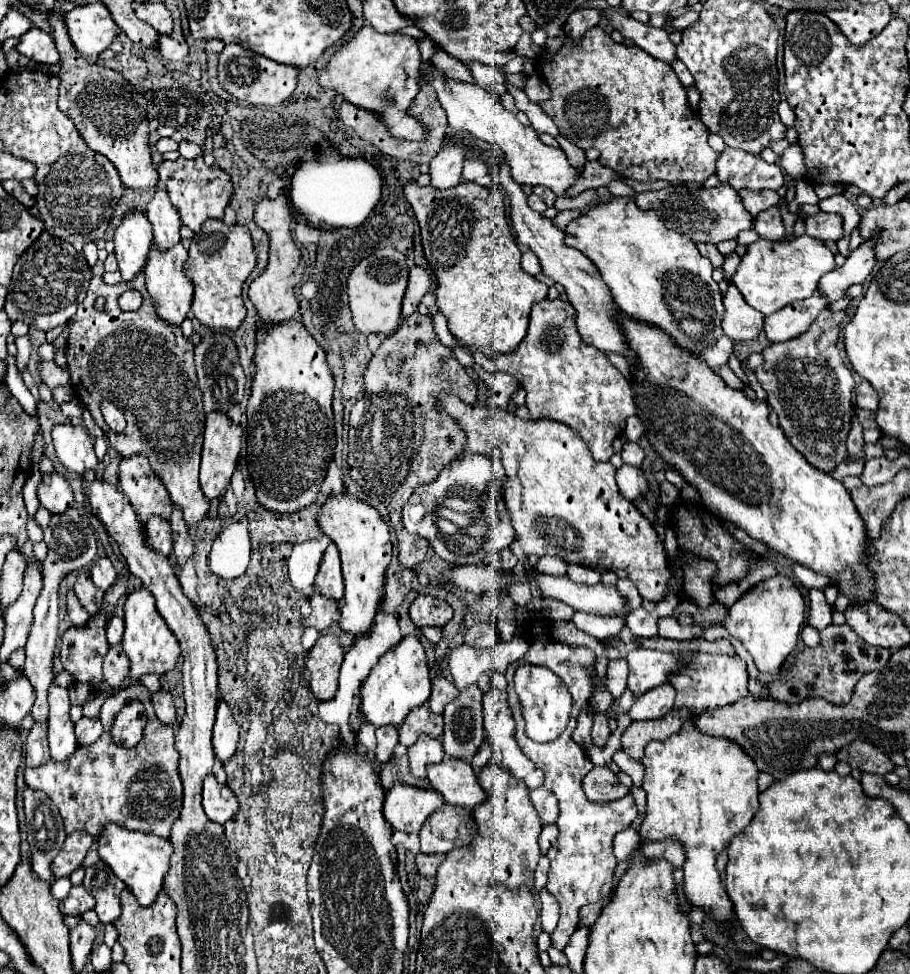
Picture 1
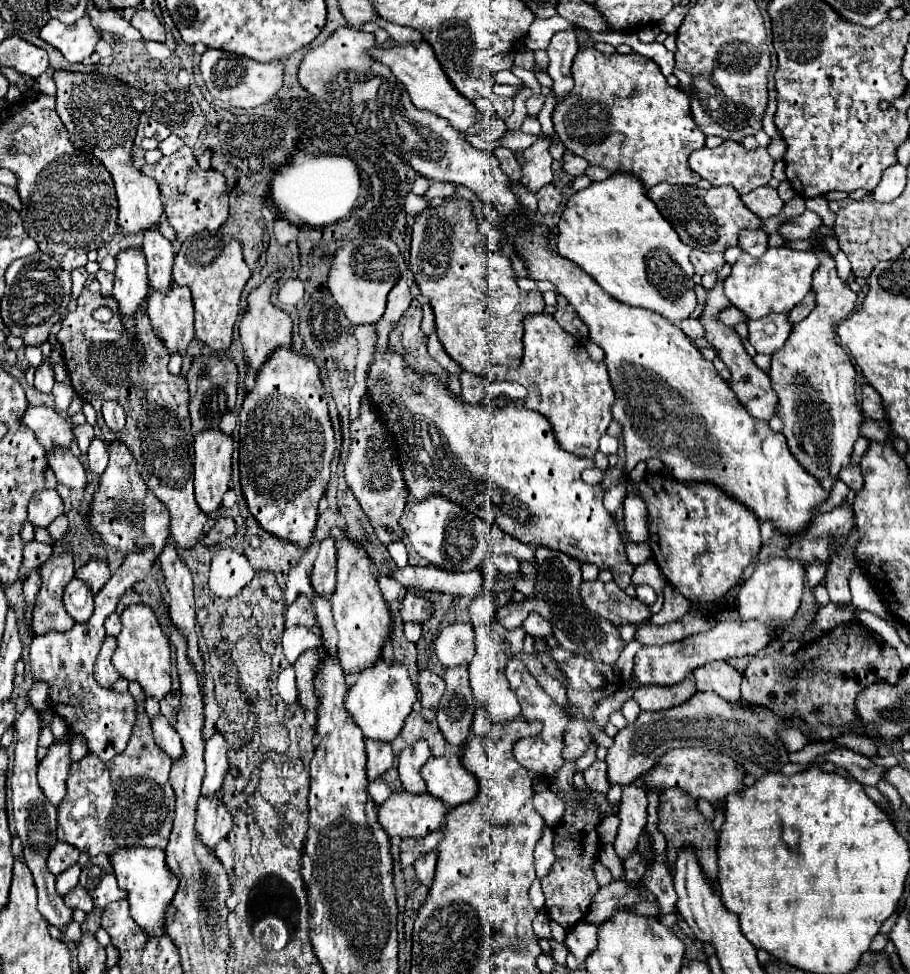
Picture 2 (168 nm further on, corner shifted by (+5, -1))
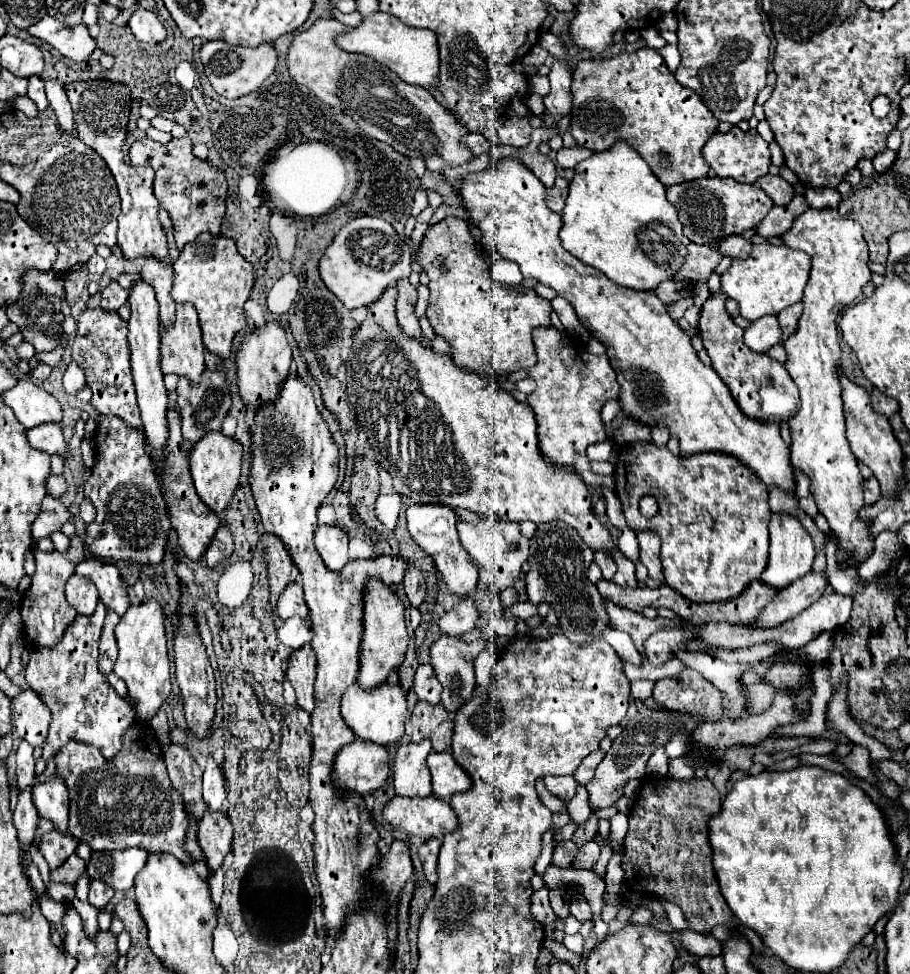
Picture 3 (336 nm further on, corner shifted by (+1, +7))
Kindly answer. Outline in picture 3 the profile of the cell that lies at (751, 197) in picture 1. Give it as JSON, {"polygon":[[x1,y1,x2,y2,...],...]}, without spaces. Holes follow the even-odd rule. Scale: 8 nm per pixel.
{"polygon":[[772,174,760,176,760,180,756,180,754,186,762,188,764,192,768,192,768,196,778,206,784,206,784,204,788,204,794,198,794,188,782,176,772,176]]}

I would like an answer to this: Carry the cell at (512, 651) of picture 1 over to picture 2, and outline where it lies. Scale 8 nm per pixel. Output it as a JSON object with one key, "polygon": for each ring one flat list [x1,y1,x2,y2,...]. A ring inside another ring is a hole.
{"polygon":[[454,622,436,638,436,656,444,668,468,666,474,650,474,630,470,624]]}

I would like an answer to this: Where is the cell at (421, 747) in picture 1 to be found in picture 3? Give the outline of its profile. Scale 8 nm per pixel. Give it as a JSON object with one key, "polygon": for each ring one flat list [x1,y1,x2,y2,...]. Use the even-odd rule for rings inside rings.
{"polygon":[[428,740,418,744,402,744,394,756,394,790,398,796,426,798,432,794,430,772,426,768,426,756,432,746]]}

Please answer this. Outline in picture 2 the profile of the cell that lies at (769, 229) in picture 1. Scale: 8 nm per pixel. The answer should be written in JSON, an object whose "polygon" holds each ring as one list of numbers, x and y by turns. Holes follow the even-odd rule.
{"polygon":[[756,228,756,230,744,230,740,232,740,240,738,246,748,252,754,258,760,258,766,250,768,250,768,234,764,232,764,228]]}

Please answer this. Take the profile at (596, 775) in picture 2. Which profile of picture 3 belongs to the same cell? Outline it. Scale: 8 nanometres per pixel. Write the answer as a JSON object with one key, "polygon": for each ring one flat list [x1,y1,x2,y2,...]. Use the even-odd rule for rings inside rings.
{"polygon":[[596,750,596,752,588,754,588,756,586,756,586,758,580,762,578,770,574,772,576,782,578,782,578,784,586,784,586,782,590,782,590,780,594,778,596,766,600,764,600,760,602,760,602,758,604,758,604,752,602,752,602,750]]}

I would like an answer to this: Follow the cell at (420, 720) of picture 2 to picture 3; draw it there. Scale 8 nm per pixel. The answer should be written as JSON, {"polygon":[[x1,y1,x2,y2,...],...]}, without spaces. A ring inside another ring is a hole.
{"polygon":[[416,702,412,710,412,742,420,742,428,738,432,742,434,752,450,750,452,744,452,722,446,716,442,704,428,704]]}

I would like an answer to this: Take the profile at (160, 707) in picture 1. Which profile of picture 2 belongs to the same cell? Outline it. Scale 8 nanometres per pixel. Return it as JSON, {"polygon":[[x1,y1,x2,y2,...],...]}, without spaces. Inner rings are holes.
{"polygon":[[158,714,152,718,152,732,156,738,156,744,170,754,172,758,180,758,182,756,182,742,180,742,180,734,176,732,176,728,168,722,168,718,164,714]]}

